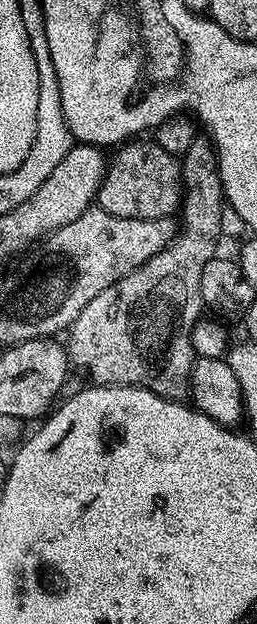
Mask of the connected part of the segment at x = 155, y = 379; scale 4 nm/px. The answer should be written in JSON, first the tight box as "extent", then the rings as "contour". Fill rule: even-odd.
{"extent":[67,137,225,401],"contour":[[[199,137],[191,141],[187,153],[180,156],[179,162],[183,206],[179,211],[177,238],[167,249],[155,253],[151,261],[103,289],[103,293],[99,293],[99,297],[95,297],[95,301],[91,301],[91,305],[87,305],[83,313],[79,313],[79,317],[67,331],[67,350],[70,364],[89,379],[93,378],[90,380],[94,384],[142,387],[164,399],[185,401],[191,395],[189,374],[193,371],[195,358],[191,333],[193,324],[203,315],[200,275],[203,267],[218,254],[217,234],[221,231],[221,207],[225,203],[225,192],[221,189],[221,178],[217,172],[217,151],[213,147],[212,139]]]}

